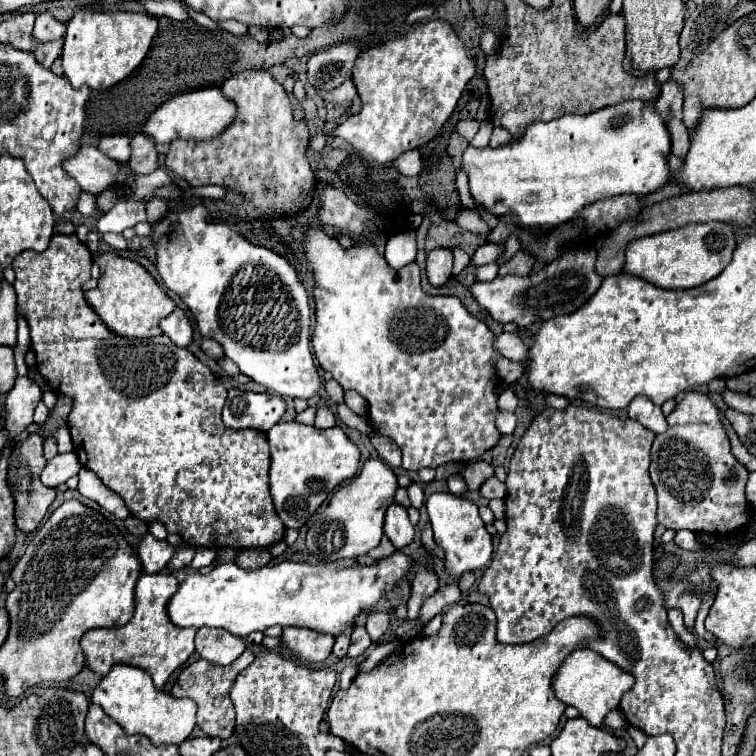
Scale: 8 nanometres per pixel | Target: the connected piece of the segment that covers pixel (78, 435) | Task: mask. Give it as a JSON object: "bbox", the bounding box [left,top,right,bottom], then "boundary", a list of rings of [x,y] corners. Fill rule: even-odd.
{"bbox":[11,233,285,549],"boundary":[[[55,233],[51,237],[49,247],[43,253],[23,251],[11,265],[15,275],[17,275],[13,287],[17,291],[19,315],[25,315],[29,329],[31,329],[31,345],[33,345],[35,357],[37,357],[37,369],[49,381],[49,385],[53,387],[53,391],[57,395],[71,395],[73,401],[75,401],[67,423],[69,423],[75,453],[77,453],[81,465],[95,471],[99,475],[99,479],[111,491],[121,495],[133,517],[137,517],[145,523],[159,519],[159,521],[165,523],[169,533],[181,535],[183,541],[187,541],[193,547],[265,549],[265,547],[271,547],[273,543],[281,541],[283,535],[285,535],[285,525],[277,517],[275,507],[273,507],[273,499],[271,499],[271,493],[269,493],[269,463],[271,463],[271,457],[269,457],[269,447],[267,447],[267,433],[255,431],[255,429],[229,429],[229,427],[225,427],[223,421],[221,421],[221,409],[223,409],[223,403],[227,399],[225,385],[219,383],[215,379],[215,375],[211,373],[211,369],[207,365],[199,363],[199,359],[189,349],[175,347],[167,335],[159,335],[159,337],[151,337],[151,339],[127,339],[127,337],[117,337],[115,333],[111,335],[111,331],[99,321],[97,313],[83,299],[81,287],[91,277],[91,265],[93,265],[93,257],[91,257],[89,249],[77,239],[75,233],[73,235]]]}

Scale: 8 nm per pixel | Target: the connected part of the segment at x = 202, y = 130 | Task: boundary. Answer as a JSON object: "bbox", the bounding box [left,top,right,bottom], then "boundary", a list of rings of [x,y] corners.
{"bbox":[143,87,237,143],"boundary":[[[207,87],[207,89],[177,95],[175,99],[169,99],[167,103],[163,103],[163,107],[155,109],[149,115],[149,119],[143,125],[143,133],[153,137],[155,143],[169,143],[175,137],[201,141],[201,139],[211,139],[211,137],[219,135],[223,129],[227,129],[233,123],[235,115],[237,115],[235,103],[225,99],[221,95],[221,89]]]}

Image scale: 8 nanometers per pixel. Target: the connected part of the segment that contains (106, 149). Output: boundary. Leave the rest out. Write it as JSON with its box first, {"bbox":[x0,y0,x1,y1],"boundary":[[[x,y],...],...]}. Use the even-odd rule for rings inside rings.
{"bbox":[99,135,131,163],"boundary":[[[107,135],[99,143],[99,151],[103,151],[107,157],[125,163],[131,155],[131,137],[129,135]]]}

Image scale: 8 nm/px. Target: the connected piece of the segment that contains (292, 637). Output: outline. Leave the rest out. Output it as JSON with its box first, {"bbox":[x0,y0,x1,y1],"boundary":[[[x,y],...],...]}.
{"bbox":[281,627,335,663],"boundary":[[[285,627],[281,649],[305,663],[321,663],[329,657],[335,637],[323,635],[321,631],[311,631],[305,627]]]}

